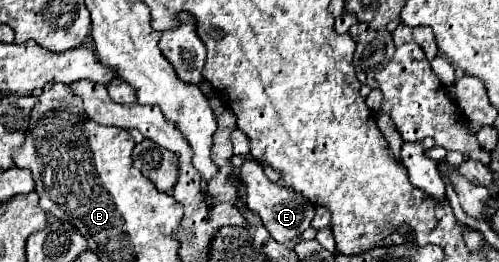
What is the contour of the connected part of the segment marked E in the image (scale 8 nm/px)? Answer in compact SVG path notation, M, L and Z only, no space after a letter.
M246 160L240 170L240 178L246 188L246 206L250 208L250 212L256 212L262 218L266 230L272 234L274 240L290 242L290 240L298 238L310 226L310 222L314 218L314 204L306 196L298 194L296 190L270 182L258 162Z

